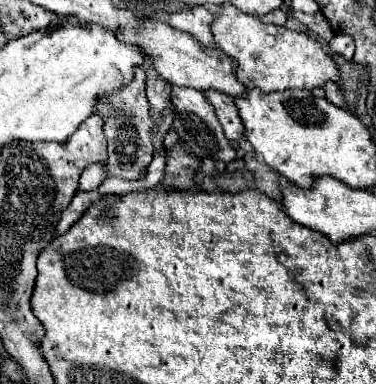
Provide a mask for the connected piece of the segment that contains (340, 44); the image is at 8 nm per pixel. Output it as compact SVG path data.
M335 35L335 37L329 41L329 49L331 49L333 55L343 57L345 61L351 61L351 59L353 59L355 45L353 45L351 37L347 37L347 35Z

